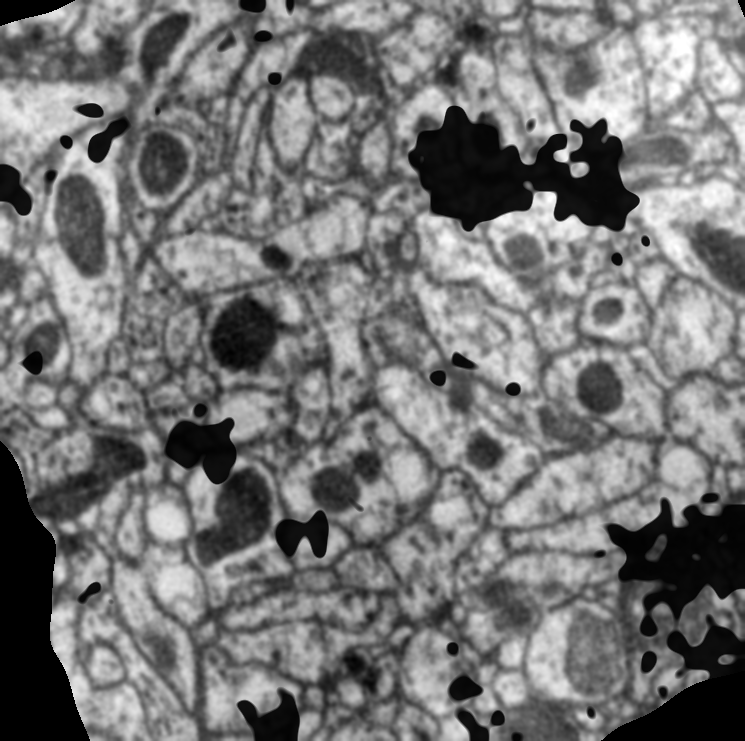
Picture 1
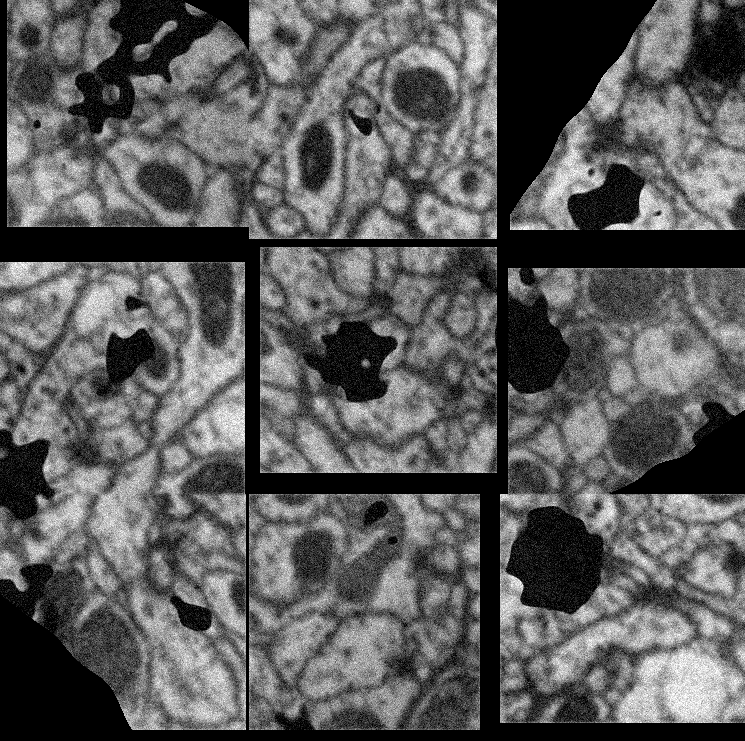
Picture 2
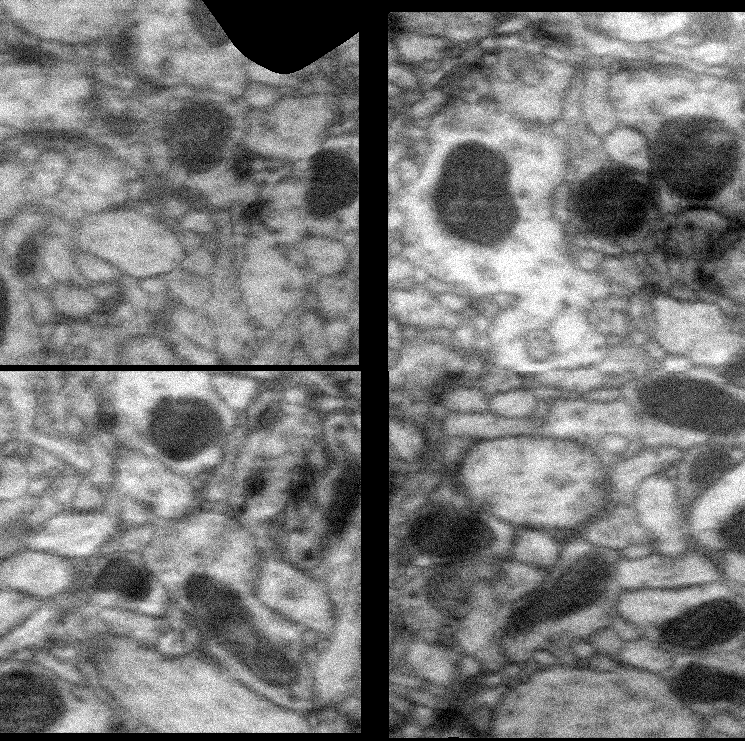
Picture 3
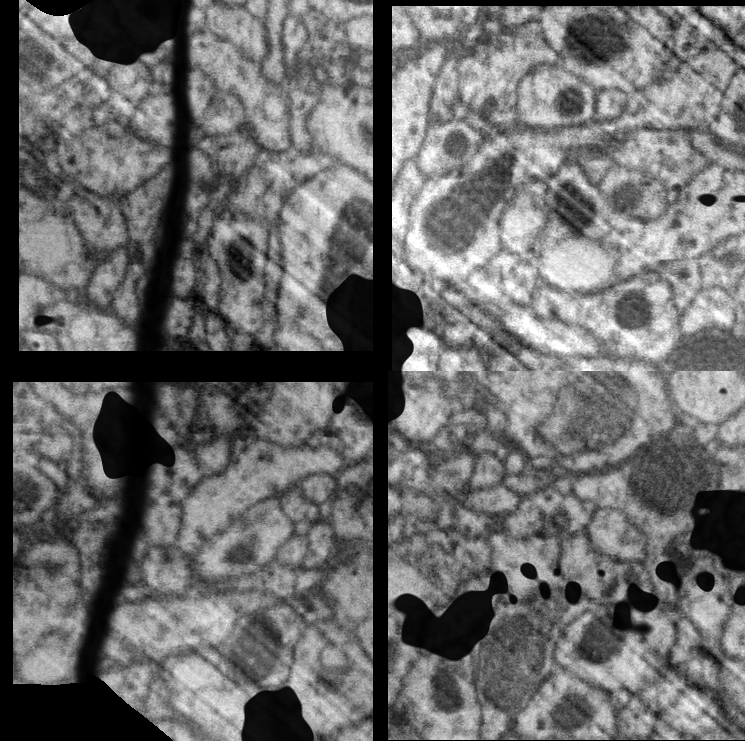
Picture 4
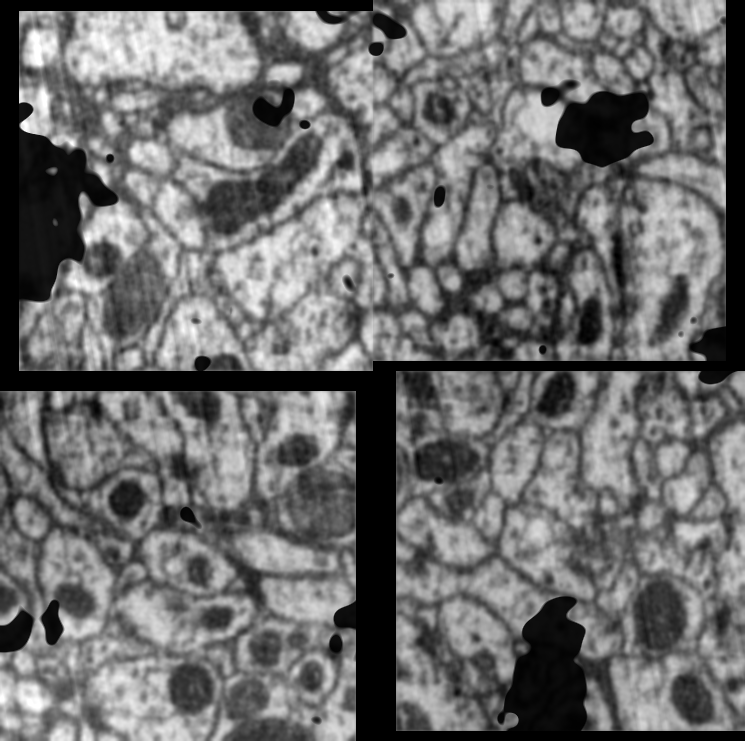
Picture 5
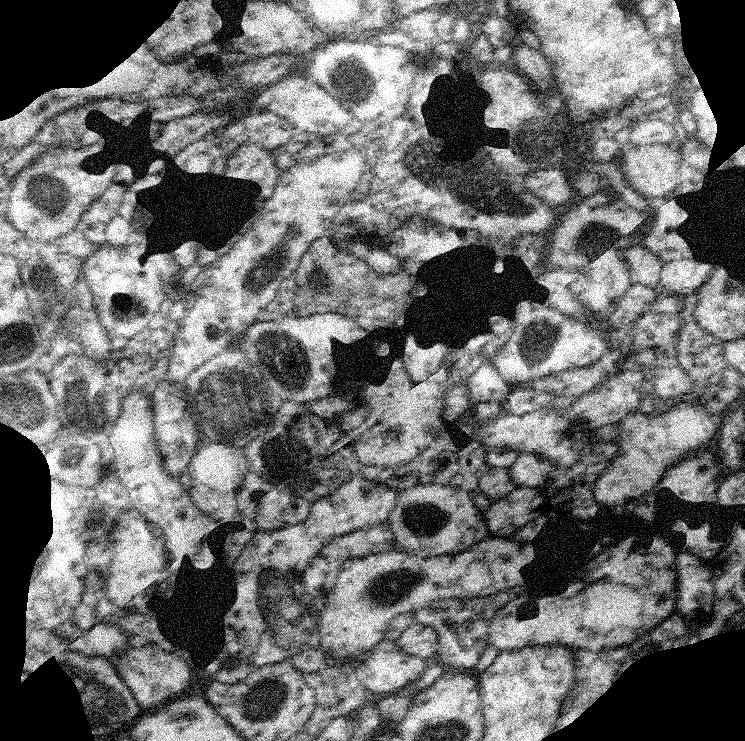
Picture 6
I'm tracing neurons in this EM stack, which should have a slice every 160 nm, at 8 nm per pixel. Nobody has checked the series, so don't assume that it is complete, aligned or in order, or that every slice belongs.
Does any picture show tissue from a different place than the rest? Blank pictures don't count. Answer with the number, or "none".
3

